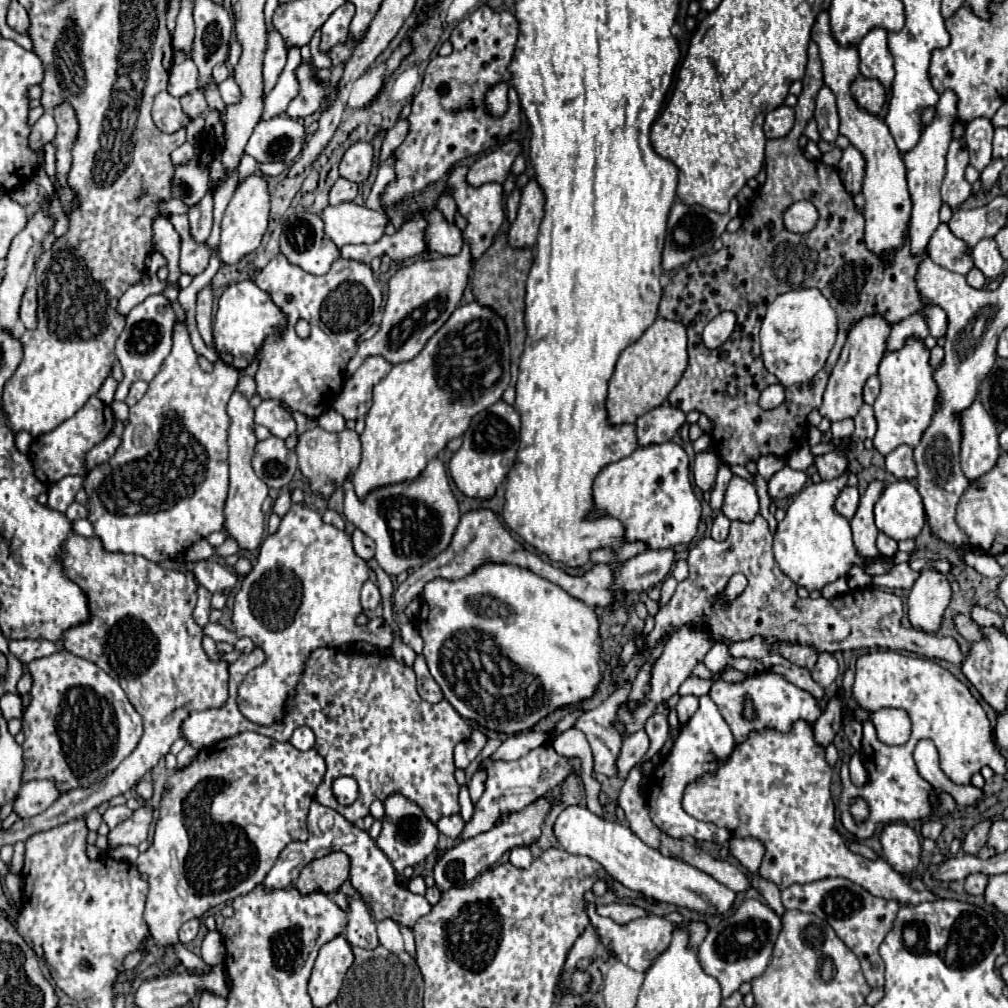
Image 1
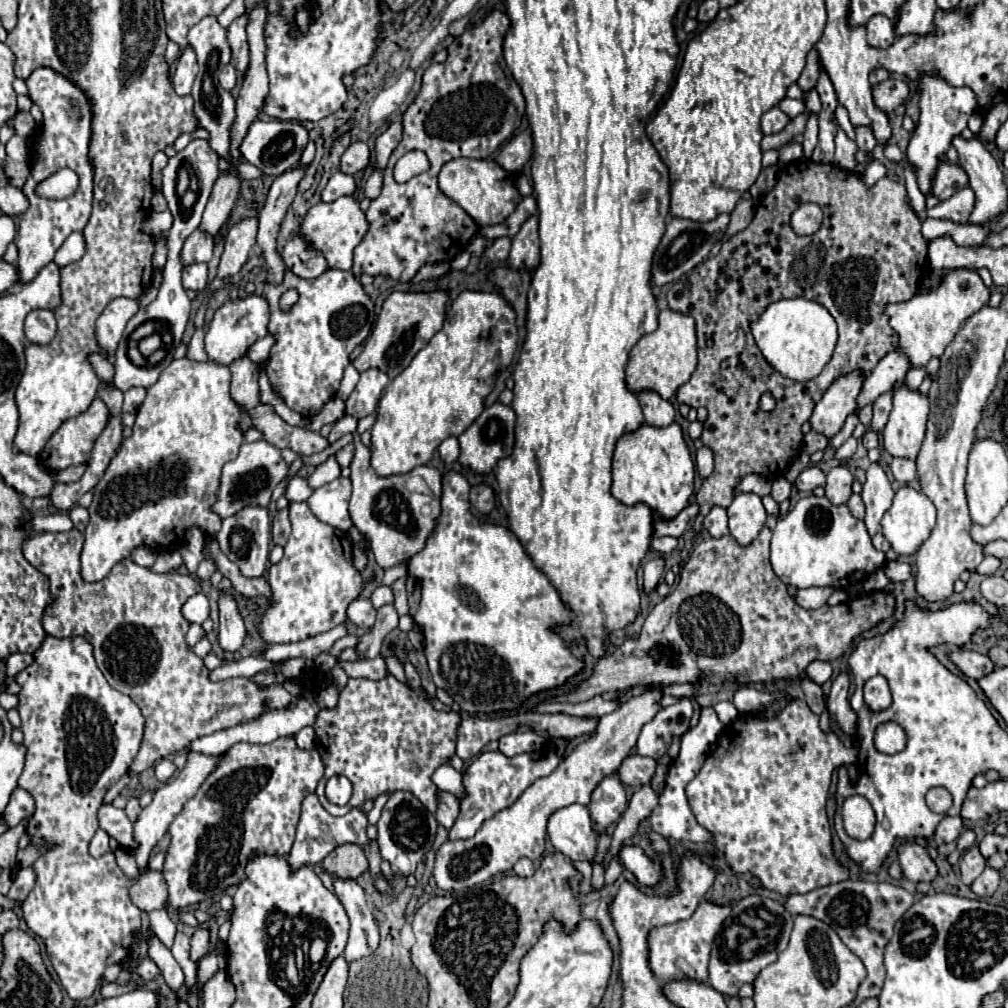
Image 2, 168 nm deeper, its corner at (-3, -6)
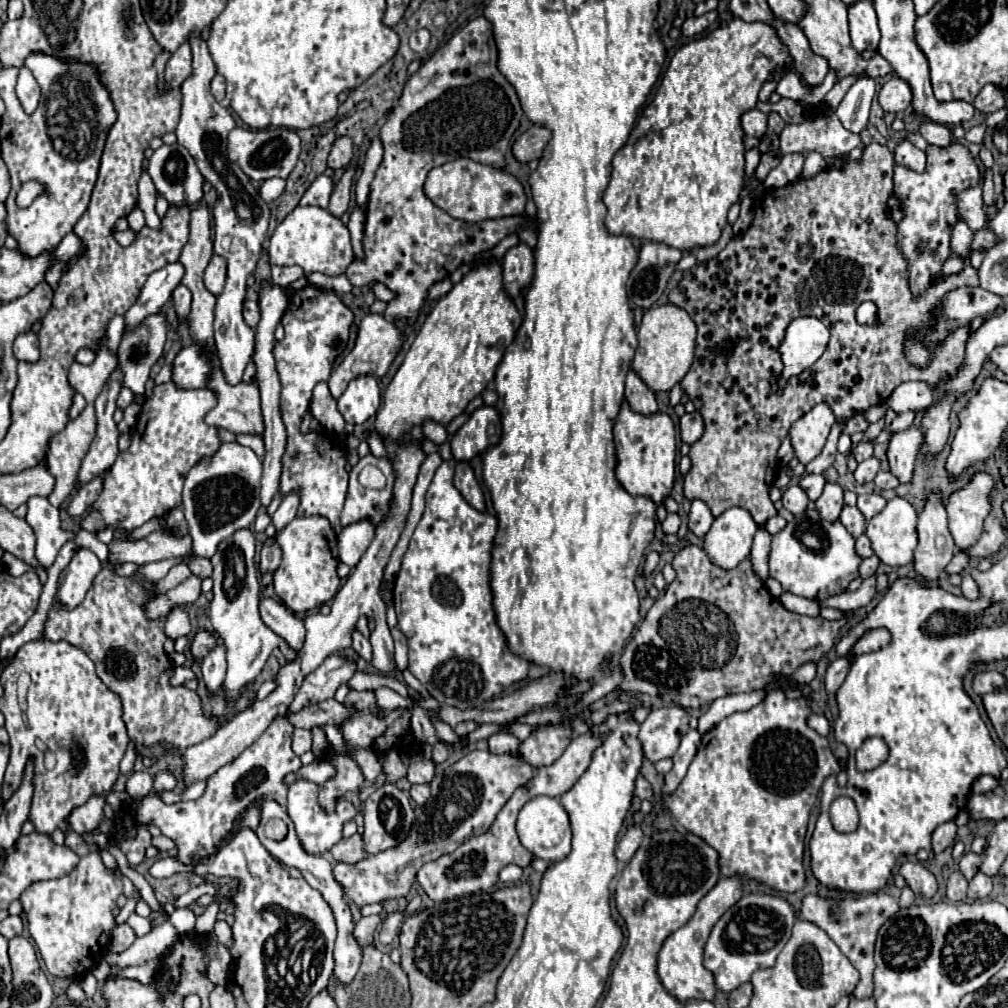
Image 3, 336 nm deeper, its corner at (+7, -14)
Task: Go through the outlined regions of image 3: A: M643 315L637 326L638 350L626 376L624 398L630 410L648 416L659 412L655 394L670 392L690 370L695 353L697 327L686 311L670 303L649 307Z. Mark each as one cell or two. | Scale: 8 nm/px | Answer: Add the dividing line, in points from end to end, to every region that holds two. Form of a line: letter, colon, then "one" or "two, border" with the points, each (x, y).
A: two, border (631, 369), (643, 382), (654, 394)

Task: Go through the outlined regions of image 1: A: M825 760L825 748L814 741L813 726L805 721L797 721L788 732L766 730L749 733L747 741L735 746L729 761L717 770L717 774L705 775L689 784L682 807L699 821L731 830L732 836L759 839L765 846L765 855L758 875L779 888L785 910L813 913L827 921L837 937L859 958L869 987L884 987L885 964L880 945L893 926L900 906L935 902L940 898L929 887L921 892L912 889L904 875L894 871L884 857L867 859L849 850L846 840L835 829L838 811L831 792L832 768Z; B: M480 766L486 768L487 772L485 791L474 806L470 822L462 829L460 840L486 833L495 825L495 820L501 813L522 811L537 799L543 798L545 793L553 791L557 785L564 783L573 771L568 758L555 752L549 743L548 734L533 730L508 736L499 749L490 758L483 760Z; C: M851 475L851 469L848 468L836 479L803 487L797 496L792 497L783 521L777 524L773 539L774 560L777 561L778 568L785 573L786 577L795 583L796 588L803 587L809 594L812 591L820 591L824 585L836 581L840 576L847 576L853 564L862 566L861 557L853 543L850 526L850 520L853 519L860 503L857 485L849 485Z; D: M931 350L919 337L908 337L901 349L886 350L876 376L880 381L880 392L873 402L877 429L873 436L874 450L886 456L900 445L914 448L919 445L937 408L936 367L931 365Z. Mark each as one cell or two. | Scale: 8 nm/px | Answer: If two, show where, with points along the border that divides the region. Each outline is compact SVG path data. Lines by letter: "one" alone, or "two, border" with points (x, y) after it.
A: two, border (780, 890), (794, 883), (843, 876), (874, 896), (894, 900), (900, 905)
B: two, border (548, 743), (536, 746), (523, 756), (512, 760), (492, 760), (489, 758)
C: two, border (848, 485), (835, 497), (833, 507), (836, 512), (849, 520)
D: one

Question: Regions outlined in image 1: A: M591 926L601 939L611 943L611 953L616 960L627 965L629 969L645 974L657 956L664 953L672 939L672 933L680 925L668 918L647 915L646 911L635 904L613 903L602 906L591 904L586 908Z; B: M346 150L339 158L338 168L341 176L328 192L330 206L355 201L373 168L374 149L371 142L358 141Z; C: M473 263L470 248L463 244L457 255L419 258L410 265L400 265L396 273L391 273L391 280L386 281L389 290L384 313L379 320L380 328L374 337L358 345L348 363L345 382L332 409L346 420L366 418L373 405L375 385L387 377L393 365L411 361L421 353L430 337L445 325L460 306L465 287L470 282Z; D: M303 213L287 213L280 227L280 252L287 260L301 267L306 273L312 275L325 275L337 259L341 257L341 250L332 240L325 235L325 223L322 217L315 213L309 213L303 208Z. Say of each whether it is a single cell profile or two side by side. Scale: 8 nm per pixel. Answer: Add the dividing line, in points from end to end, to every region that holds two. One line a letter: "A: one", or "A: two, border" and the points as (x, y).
A: two, border (596, 906), (595, 911), (597, 913), (608, 916), (620, 924), (638, 916), (646, 915)
B: two, border (340, 177), (343, 176), (360, 187)
C: two, border (393, 364), (382, 356), (369, 356), (351, 374), (347, 375)
D: one

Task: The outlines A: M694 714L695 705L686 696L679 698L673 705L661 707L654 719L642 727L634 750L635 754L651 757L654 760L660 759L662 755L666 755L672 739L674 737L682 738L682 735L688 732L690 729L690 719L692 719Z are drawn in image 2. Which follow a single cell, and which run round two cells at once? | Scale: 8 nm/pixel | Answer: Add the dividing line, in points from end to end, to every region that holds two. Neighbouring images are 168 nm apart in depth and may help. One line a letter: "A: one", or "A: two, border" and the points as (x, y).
A: one

